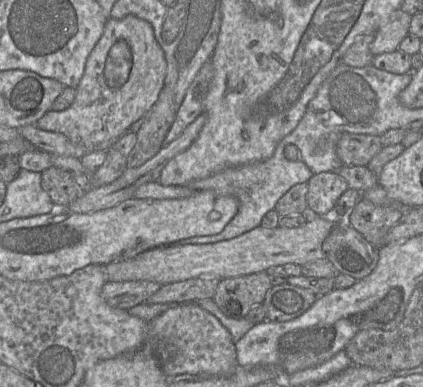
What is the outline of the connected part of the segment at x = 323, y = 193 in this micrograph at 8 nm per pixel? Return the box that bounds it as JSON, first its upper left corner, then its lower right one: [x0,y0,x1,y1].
[307,172,349,216]

